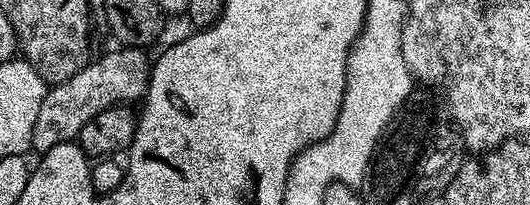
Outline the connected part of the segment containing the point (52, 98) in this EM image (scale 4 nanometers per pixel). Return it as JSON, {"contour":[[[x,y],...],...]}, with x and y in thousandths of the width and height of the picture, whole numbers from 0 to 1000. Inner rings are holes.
{"contour":[[[268,234],[221,239],[204,249],[194,283],[185,283],[179,302],[177,288],[164,298],[162,327],[151,351],[143,351],[143,371],[96,415],[89,434],[83,488],[75,507],[75,546],[68,546],[68,624],[60,624],[57,707],[66,737],[72,727],[72,741],[85,741],[106,722],[106,702],[142,688],[147,649],[155,639],[155,615],[166,605],[166,585],[174,585],[174,566],[181,566],[213,517],[253,507],[253,493],[258,502],[274,463],[285,405],[283,351],[287,337],[285,288],[275,288],[277,249]]]}

